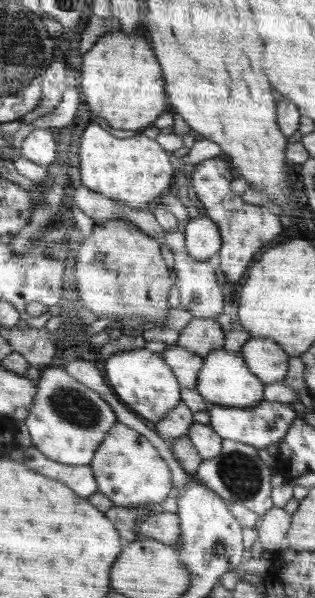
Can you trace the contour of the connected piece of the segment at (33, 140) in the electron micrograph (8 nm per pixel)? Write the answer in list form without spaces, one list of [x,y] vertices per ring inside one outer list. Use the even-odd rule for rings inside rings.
[[[36,128],[23,144],[23,155],[30,160],[43,164],[53,165],[58,159],[58,134],[51,128]]]

